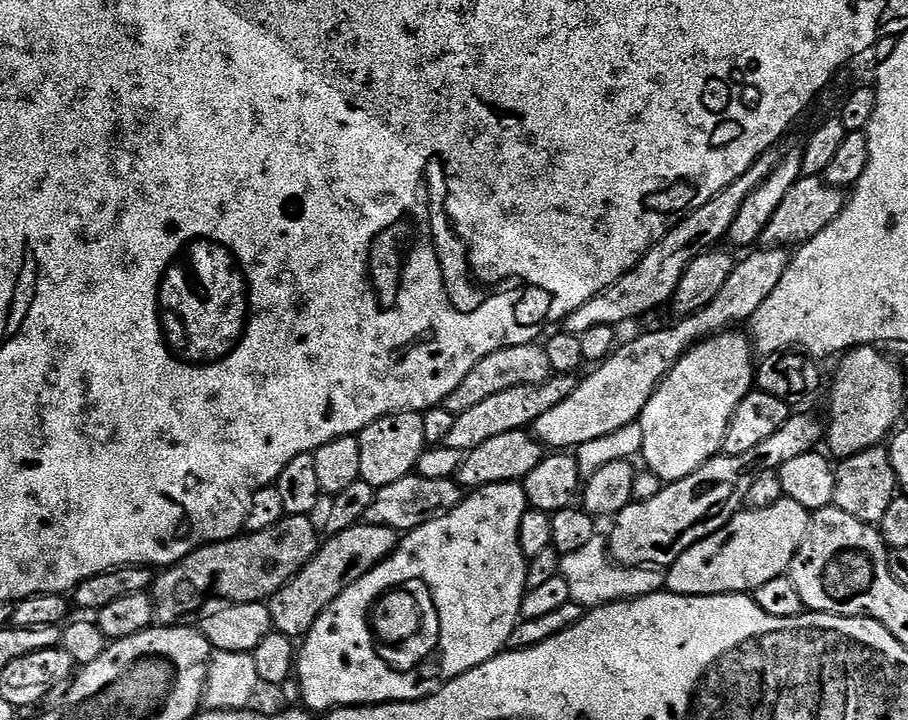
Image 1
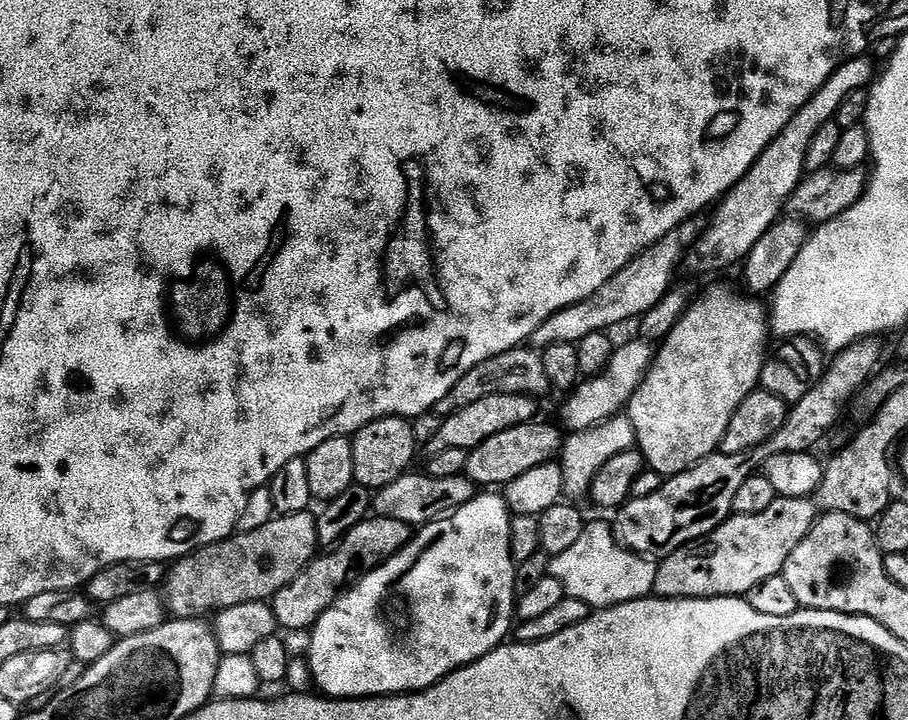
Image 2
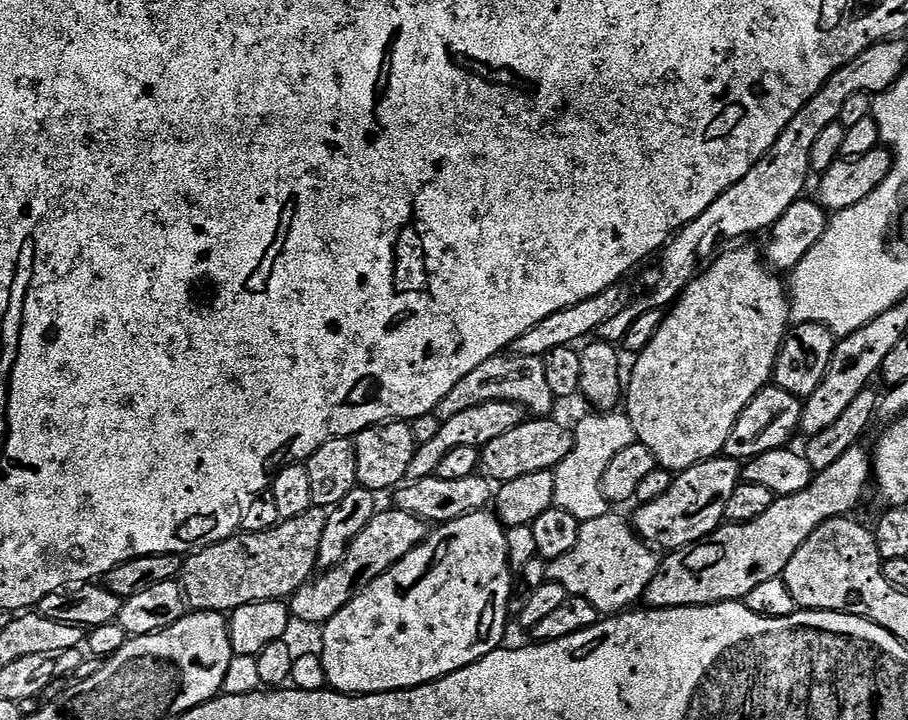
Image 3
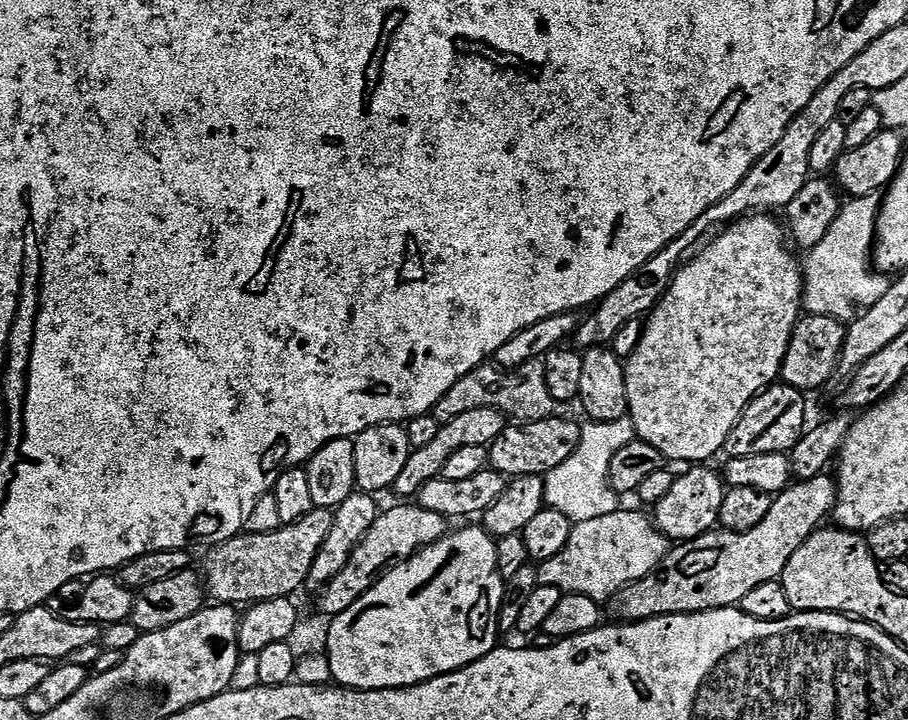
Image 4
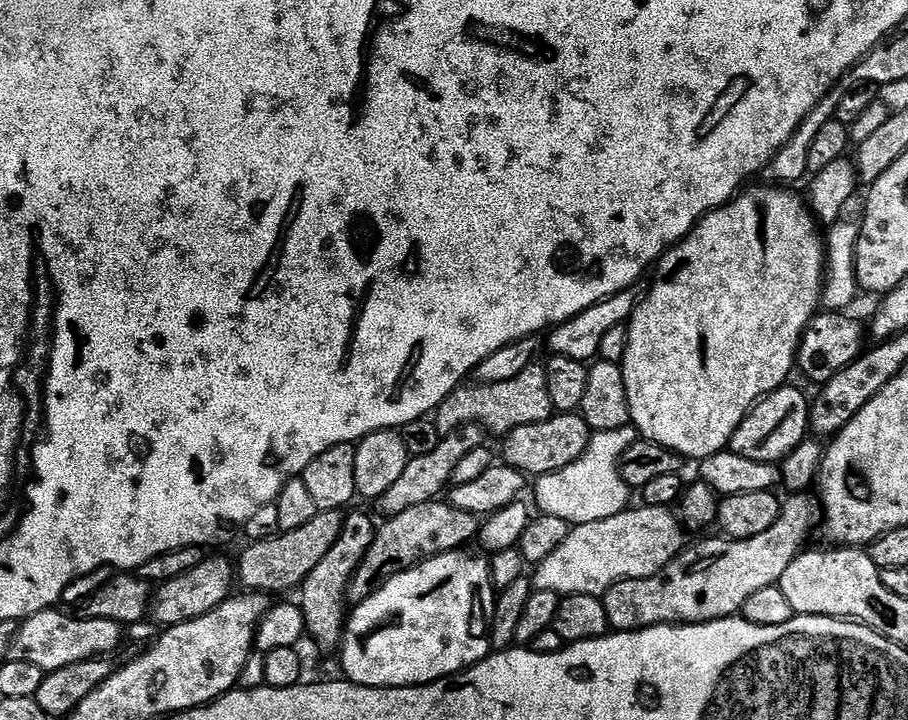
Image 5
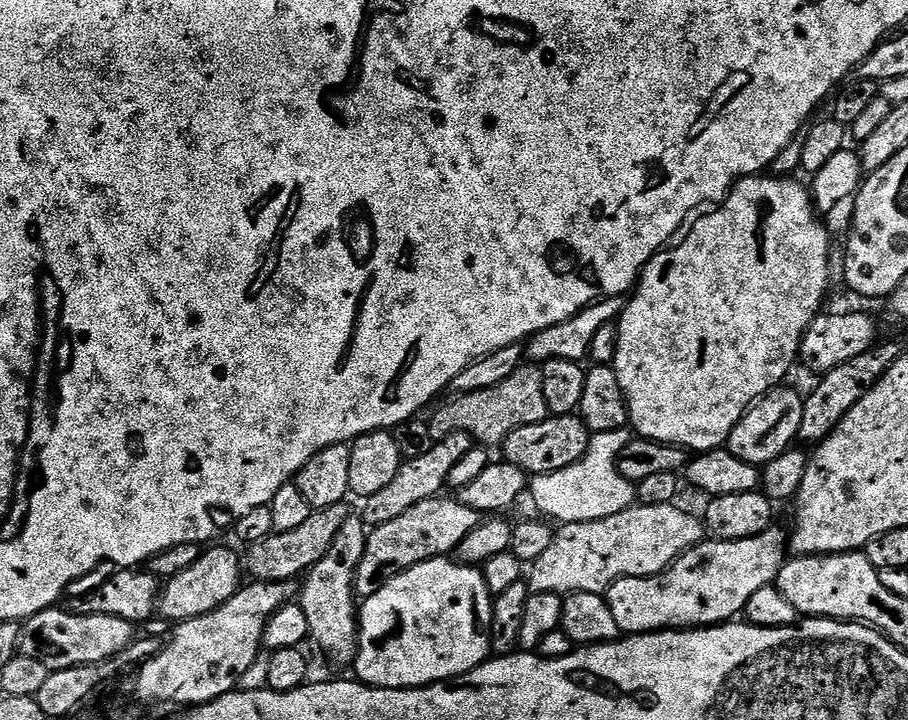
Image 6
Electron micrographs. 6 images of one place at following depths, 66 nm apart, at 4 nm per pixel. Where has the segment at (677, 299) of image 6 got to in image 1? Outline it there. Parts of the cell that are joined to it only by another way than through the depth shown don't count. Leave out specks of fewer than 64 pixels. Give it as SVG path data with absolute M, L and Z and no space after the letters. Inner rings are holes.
M740 330L717 332L715 336L710 336L708 339L700 341L699 344L695 344L693 348L689 348L687 352L684 352L678 358L676 364L665 374L663 380L657 385L656 392L649 397L644 409L640 412L638 421L642 426L642 459L648 463L649 470L660 479L660 482L671 482L686 478L690 474L694 474L694 470L698 470L707 460L721 455L724 439L726 438L726 426L730 426L730 418L734 414L738 402L742 402L742 398L746 398L746 394L753 391L754 388L754 361L752 362L752 356L754 357L752 341L745 333L743 336Z

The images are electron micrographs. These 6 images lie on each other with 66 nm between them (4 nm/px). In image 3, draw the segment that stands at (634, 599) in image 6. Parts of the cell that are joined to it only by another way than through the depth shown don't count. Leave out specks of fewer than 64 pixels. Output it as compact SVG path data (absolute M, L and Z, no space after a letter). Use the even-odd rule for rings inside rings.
M864 446L846 450L834 466L826 466L826 470L815 473L806 486L806 490L798 490L798 494L778 496L770 510L762 514L762 518L754 518L745 524L725 523L696 544L687 544L684 548L669 551L661 559L660 569L654 574L650 586L646 586L642 597L643 603L649 608L696 608L700 604L726 604L740 602L754 586L761 582L770 582L775 576L783 577L790 558L814 534L814 530L826 520L834 516L848 516L864 500L864 491L870 488L874 476L874 460Z

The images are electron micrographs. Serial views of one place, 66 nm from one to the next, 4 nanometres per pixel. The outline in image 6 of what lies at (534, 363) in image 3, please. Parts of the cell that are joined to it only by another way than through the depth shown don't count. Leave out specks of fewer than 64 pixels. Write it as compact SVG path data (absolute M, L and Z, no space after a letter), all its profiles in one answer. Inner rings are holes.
M522 366L518 370L514 370L514 374L510 374L510 378L506 378L506 382L498 382L498 386L490 386L486 390L474 390L473 392L461 392L451 397L432 417L427 421L430 426L430 434L434 434L434 438L441 440L455 432L465 432L472 436L473 441L479 442L484 446L503 445L504 439L510 434L514 434L514 430L518 430L518 426L534 426L534 422L542 422L547 420L550 413L546 406L546 393L542 390L542 374L540 368L536 366Z

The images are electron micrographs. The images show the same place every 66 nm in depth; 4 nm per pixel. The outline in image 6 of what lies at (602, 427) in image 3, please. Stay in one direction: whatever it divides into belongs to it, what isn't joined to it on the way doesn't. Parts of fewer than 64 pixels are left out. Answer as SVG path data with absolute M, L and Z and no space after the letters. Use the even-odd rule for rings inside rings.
M623 428L622 430L610 430L609 432L598 432L595 433L588 441L588 450L586 454L579 460L578 462L574 462L570 466L566 466L566 470L558 470L557 472L551 472L550 474L546 474L545 476L533 476L530 480L530 497L532 496L532 500L536 503L536 508L541 517L547 518L549 521L557 522L556 520L560 520L559 523L561 525L565 524L577 524L578 522L594 522L598 518L610 518L612 514L618 514L622 510L626 510L627 508L633 507L634 501L632 500L636 496L636 492L634 489L633 481L628 480L624 477L623 474L620 473L620 455L622 454L622 450L626 450L626 446L631 442L634 438L633 433L629 431L628 428Z

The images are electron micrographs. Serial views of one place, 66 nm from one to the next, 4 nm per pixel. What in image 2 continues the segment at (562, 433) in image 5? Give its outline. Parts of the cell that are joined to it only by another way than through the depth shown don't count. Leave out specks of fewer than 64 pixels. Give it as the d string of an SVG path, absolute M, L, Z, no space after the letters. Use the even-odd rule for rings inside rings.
M533 422L502 430L502 434L494 434L494 438L486 438L482 446L471 449L466 469L468 479L477 486L503 486L514 482L514 478L521 474L534 470L534 466L553 463L564 447L565 437L560 436L559 427L556 429L552 424L540 423Z

